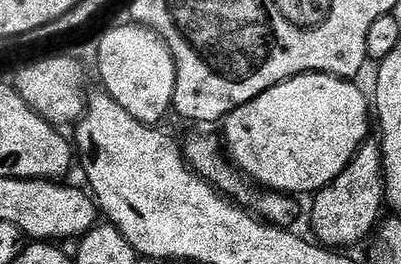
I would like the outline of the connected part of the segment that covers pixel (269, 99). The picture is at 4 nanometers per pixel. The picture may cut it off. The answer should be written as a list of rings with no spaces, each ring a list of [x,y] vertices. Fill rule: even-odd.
[[[300,73],[297,77],[263,91],[225,118],[224,152],[246,178],[262,190],[290,195],[317,194],[337,178],[347,163],[351,163],[355,151],[370,134],[370,98],[368,101],[361,94],[360,87],[353,84],[357,83],[344,77],[332,77],[329,73]]]

